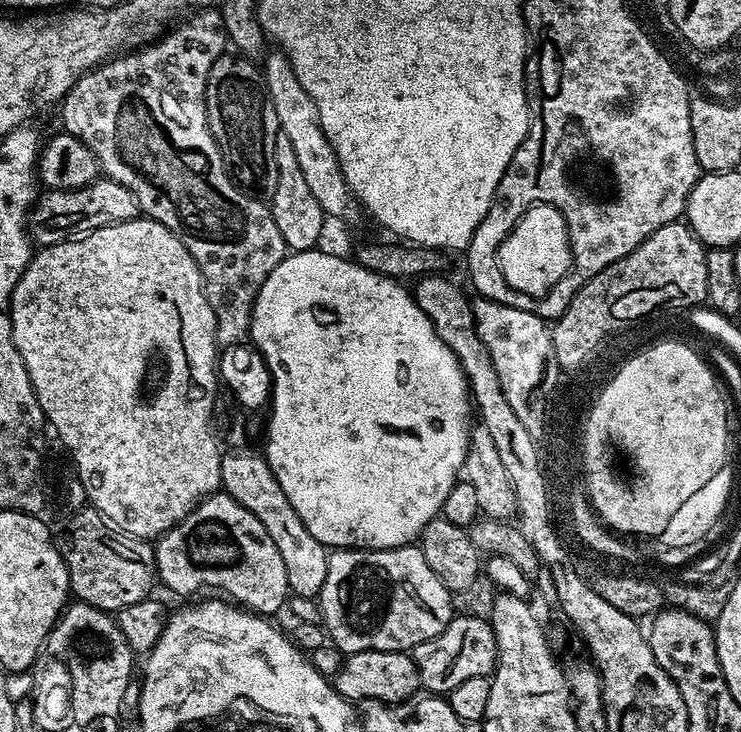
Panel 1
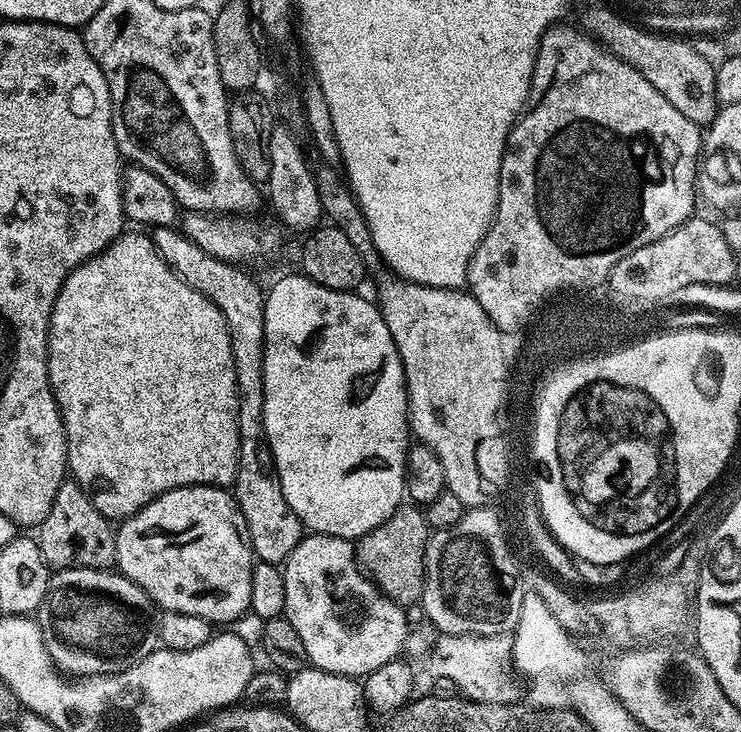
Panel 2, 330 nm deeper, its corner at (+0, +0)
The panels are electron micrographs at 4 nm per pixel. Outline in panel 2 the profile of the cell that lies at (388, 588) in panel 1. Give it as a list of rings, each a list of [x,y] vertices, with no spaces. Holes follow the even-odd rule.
[[[319,534],[305,535],[304,539],[298,542],[298,546],[294,546],[294,550],[284,561],[282,565],[284,574],[284,585],[286,586],[286,606],[284,607],[283,619],[290,622],[290,626],[294,626],[294,630],[298,634],[298,638],[302,638],[302,646],[308,655],[307,663],[313,668],[321,668],[327,672],[333,672],[339,676],[351,676],[353,678],[363,678],[370,675],[374,670],[378,670],[378,666],[386,666],[386,662],[397,659],[406,648],[406,641],[410,635],[408,629],[408,616],[403,607],[397,604],[395,600],[384,595],[379,587],[362,571],[356,562],[356,549],[353,541],[343,540],[337,536],[321,536]]]

